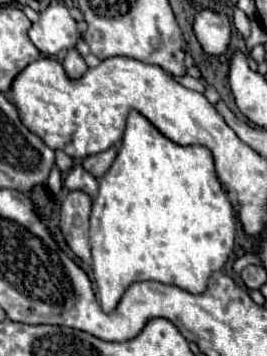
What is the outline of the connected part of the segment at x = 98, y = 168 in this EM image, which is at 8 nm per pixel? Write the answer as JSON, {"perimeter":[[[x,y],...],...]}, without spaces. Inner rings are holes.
{"perimeter":[[[108,148],[108,150],[100,152],[100,154],[84,158],[82,160],[82,168],[90,170],[90,174],[94,174],[94,178],[102,178],[102,174],[110,168],[114,158],[116,158],[116,148]]]}

